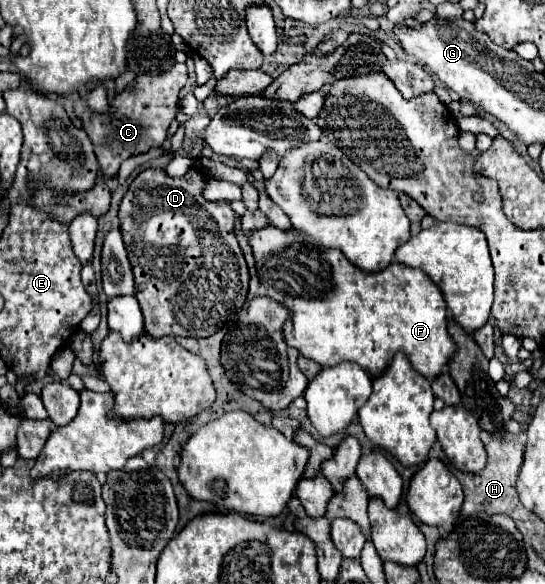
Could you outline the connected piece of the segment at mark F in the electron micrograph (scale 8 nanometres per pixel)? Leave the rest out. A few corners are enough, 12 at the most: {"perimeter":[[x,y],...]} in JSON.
{"perimeter":[[295,228],[253,230],[283,338],[377,376],[427,378],[453,352],[423,270],[353,266]]}

